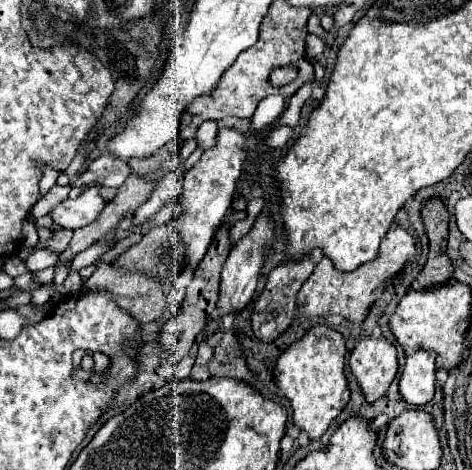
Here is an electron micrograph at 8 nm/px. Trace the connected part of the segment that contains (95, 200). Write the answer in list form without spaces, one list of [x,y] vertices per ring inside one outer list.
[[[91,185],[75,201],[65,199],[59,205],[55,205],[49,211],[49,217],[53,219],[53,225],[61,229],[79,229],[93,223],[99,217],[103,207],[105,207],[105,201],[97,193],[97,187]]]

